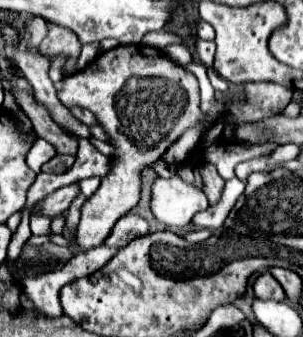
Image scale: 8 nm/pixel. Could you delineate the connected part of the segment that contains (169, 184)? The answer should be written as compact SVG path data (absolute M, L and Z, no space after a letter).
M179 175L153 181L151 211L167 227L183 227L207 207L209 199L205 193L195 185L187 185Z

